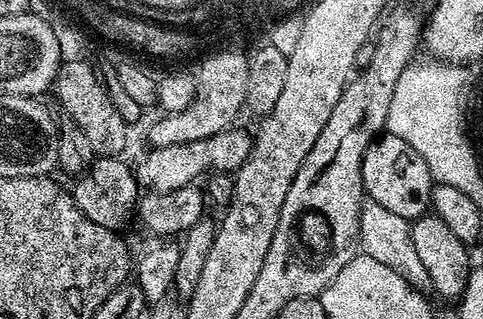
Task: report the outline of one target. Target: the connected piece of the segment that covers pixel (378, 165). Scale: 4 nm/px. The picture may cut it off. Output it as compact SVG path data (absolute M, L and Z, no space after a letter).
M384 134L373 140L363 158L362 182L368 200L386 206L386 210L409 222L419 220L432 208L432 171L426 166L426 158L422 158L406 138Z

